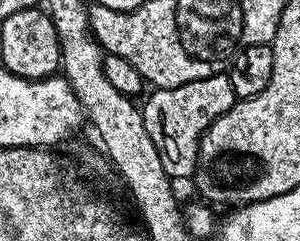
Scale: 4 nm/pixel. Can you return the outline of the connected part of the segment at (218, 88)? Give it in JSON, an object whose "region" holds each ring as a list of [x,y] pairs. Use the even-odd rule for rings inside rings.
{"region":[[[219,72],[207,79],[183,83],[170,89],[154,88],[152,92],[149,98],[144,98],[143,114],[147,132],[159,151],[163,168],[172,179],[192,178],[197,170],[201,136],[207,131],[207,127],[211,127],[211,123],[215,123],[215,119],[219,119],[219,115],[223,115],[235,104],[229,78],[224,72]]]}

